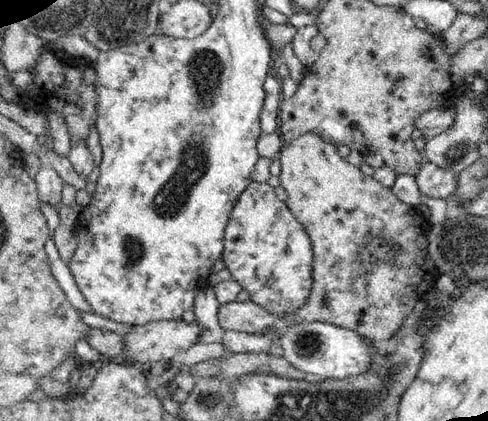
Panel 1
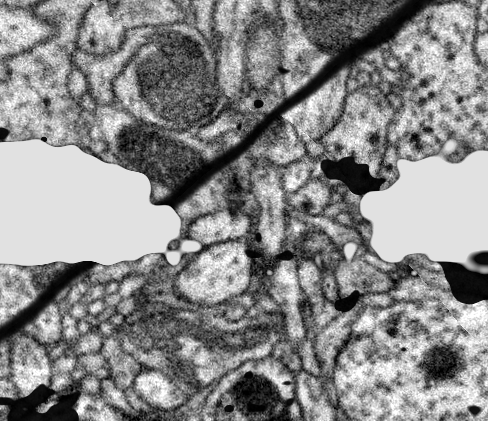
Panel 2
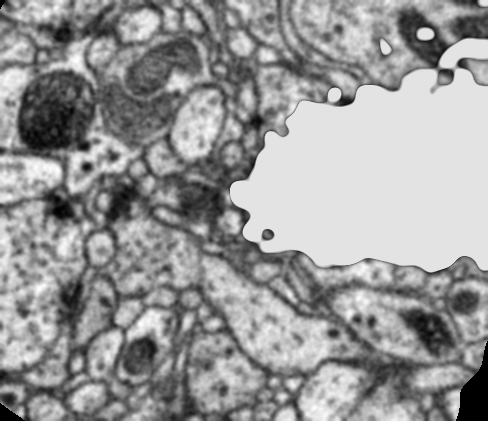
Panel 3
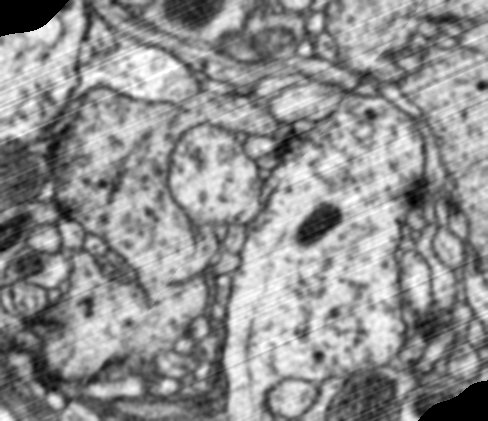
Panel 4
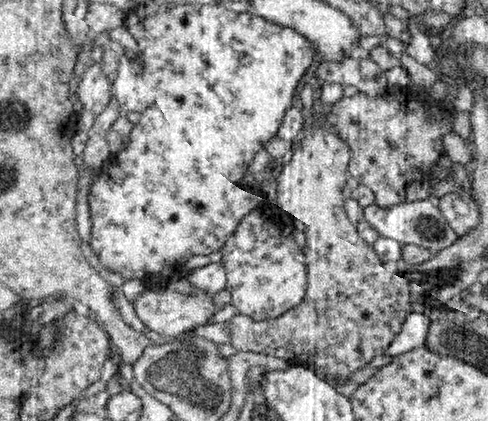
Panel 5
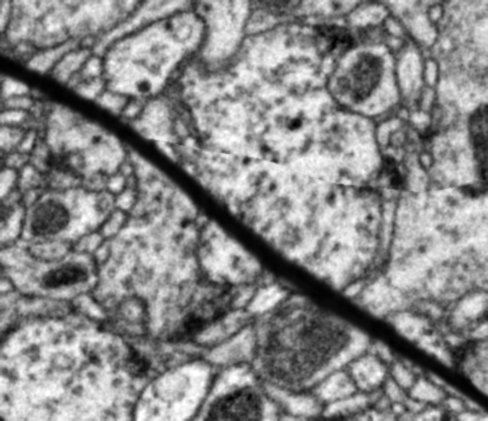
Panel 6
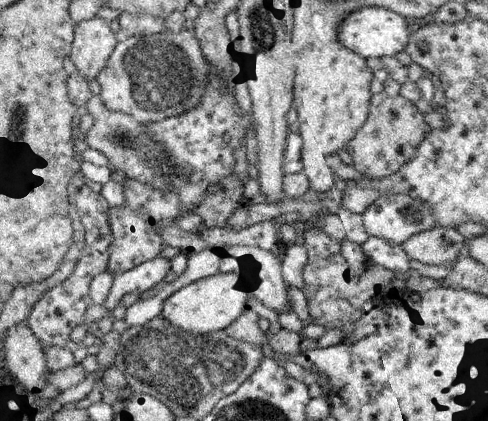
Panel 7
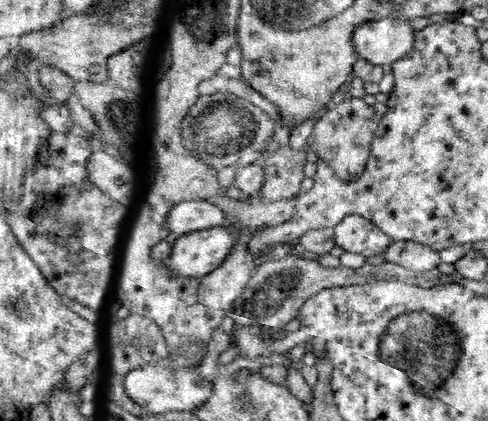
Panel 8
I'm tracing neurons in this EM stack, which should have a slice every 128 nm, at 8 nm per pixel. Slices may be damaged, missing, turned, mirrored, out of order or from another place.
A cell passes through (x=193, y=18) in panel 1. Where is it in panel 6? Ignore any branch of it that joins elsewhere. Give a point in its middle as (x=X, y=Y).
(x=140, y=66)

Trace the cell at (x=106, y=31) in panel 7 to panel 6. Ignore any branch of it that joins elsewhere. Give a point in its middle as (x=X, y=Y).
(x=407, y=66)

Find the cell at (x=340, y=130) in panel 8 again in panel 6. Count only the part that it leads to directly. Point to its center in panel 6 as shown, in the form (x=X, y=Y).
(x=83, y=129)

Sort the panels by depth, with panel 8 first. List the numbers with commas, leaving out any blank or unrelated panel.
8, 2, 7, 3, 6, 5, 4, 1

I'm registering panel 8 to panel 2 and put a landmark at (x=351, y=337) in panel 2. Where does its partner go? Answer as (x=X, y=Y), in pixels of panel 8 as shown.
(x=326, y=329)

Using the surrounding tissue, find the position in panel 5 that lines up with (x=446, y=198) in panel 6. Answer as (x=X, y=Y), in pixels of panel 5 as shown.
(x=30, y=191)

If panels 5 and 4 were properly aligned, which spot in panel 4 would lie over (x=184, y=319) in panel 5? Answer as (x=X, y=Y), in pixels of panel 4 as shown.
(x=270, y=103)

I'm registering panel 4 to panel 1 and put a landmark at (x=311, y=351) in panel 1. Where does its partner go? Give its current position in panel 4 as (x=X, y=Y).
(x=177, y=78)

